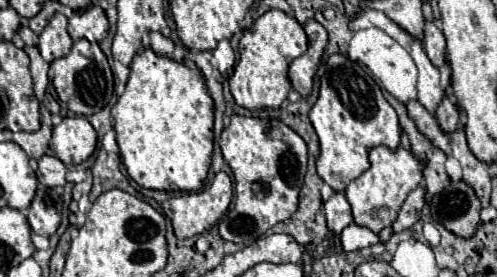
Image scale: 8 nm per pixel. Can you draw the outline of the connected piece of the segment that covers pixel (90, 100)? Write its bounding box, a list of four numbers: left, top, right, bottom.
[48,39,114,117]

